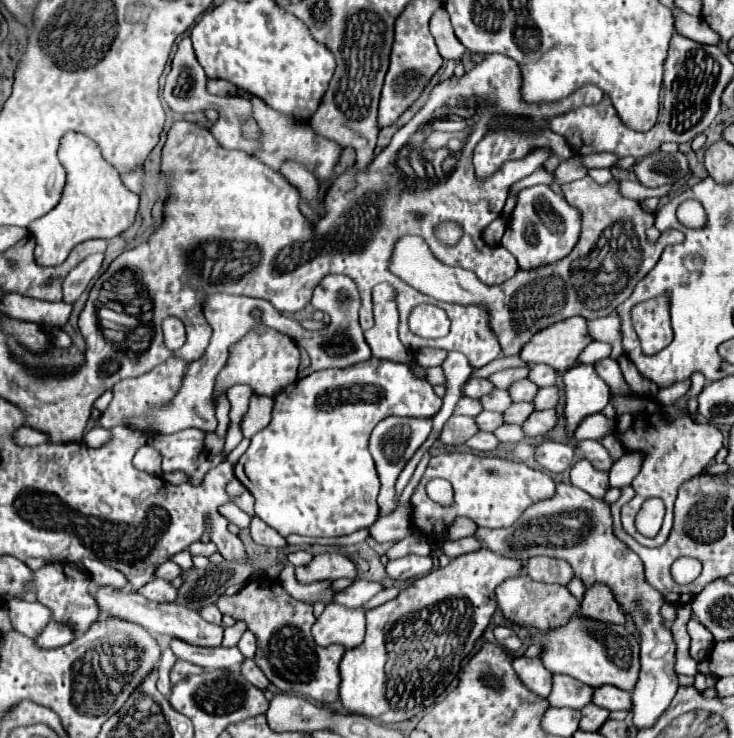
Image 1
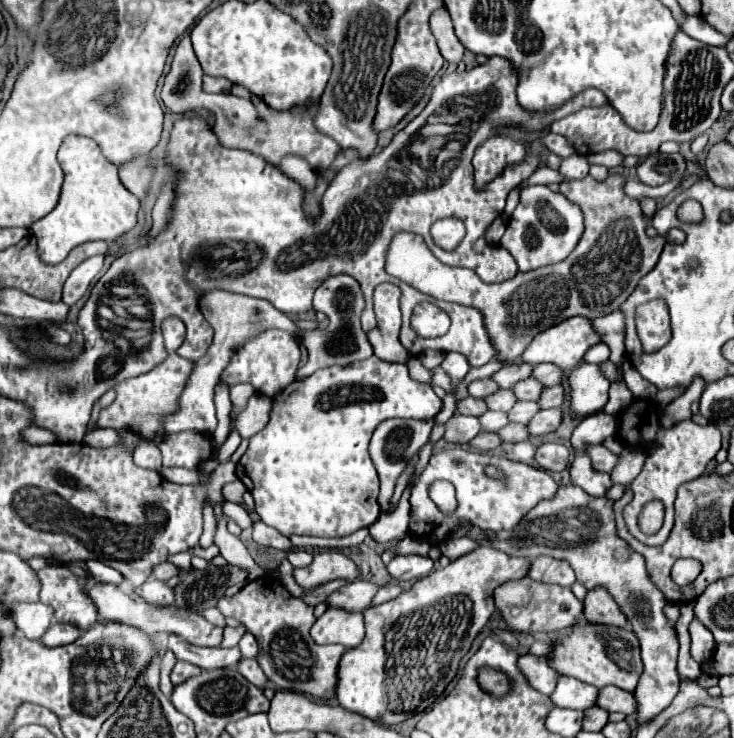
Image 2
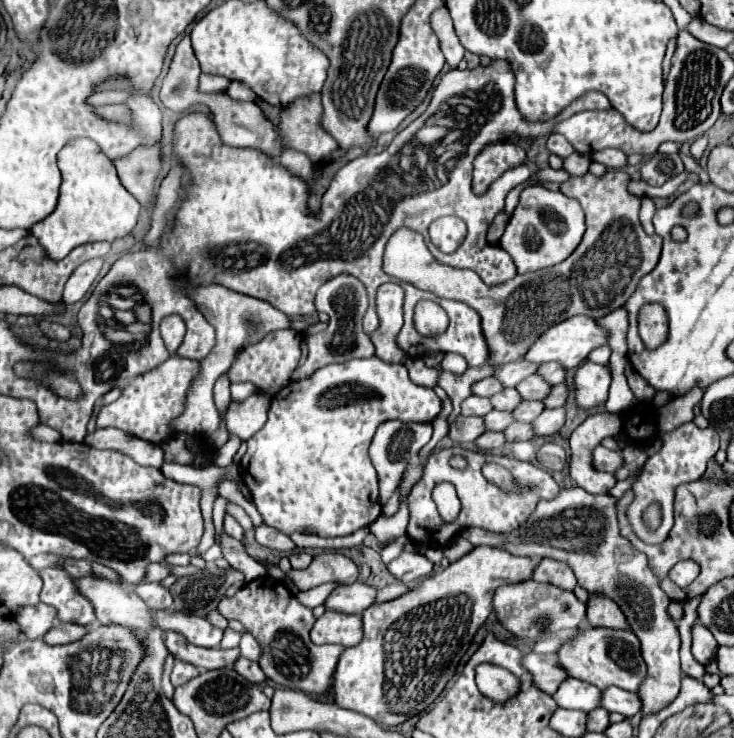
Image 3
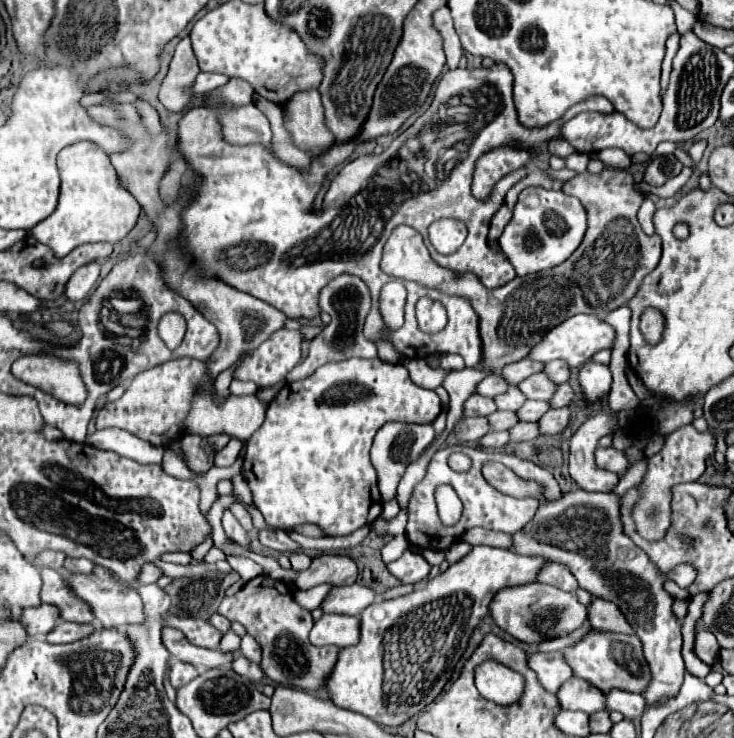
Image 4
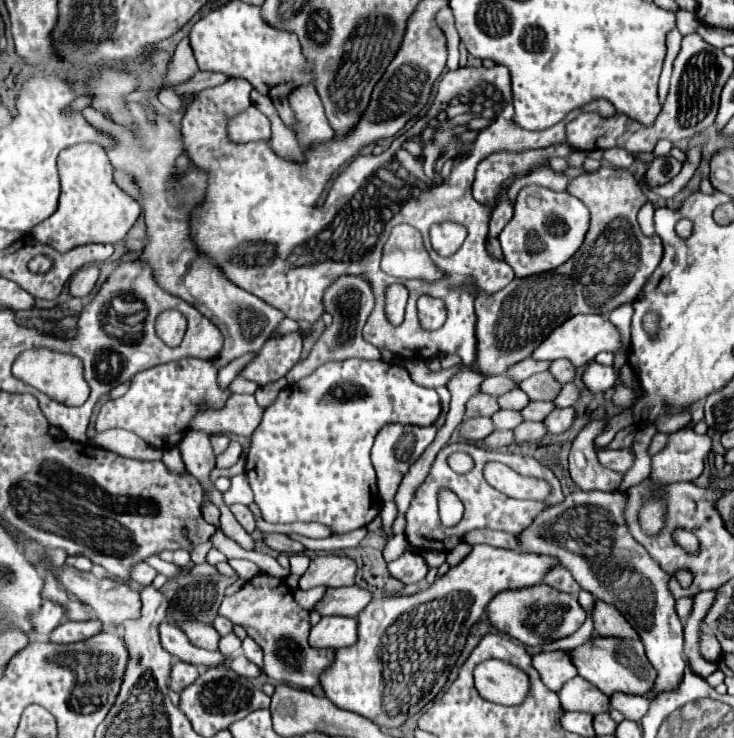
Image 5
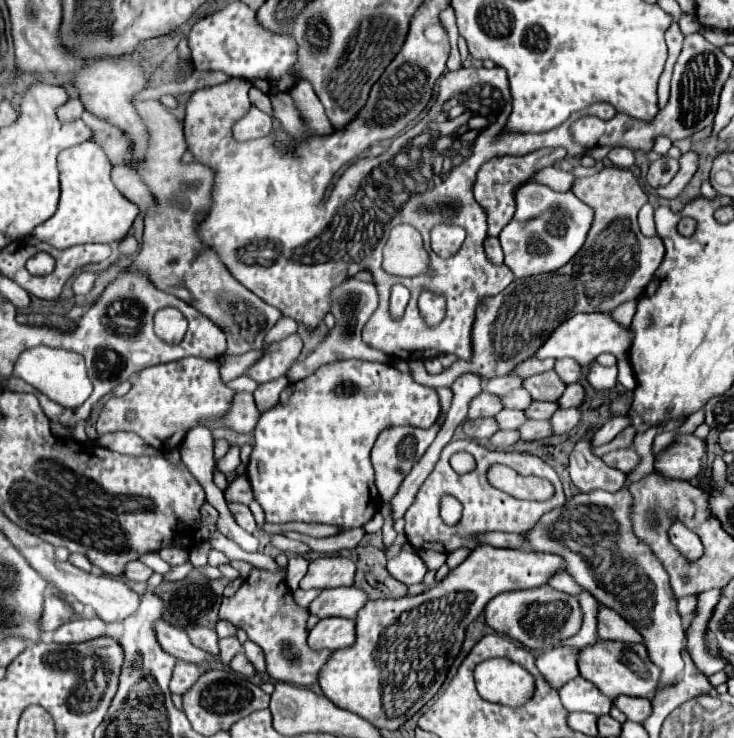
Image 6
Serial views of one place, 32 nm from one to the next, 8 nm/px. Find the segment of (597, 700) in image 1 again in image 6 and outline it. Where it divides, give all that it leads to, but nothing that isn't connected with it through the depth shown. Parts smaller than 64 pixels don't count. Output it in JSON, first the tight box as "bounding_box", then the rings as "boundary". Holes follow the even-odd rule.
{"bounding_box":[612,696,650,722],"boundary":[[[618,696],[612,702],[620,712],[626,714],[632,722],[642,722],[650,714],[650,700],[648,698],[636,698],[636,696]]]}

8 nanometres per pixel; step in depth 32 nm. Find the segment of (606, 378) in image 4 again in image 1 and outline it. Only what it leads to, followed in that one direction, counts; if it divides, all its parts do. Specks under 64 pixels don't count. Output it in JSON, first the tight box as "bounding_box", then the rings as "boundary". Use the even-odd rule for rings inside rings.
{"bounding_box":[562,364,610,442],"boundary":[[[580,364],[562,374],[564,382],[564,412],[562,418],[566,422],[566,440],[574,442],[576,426],[584,416],[602,412],[602,408],[610,402],[610,392],[604,380],[598,378],[594,366]]]}

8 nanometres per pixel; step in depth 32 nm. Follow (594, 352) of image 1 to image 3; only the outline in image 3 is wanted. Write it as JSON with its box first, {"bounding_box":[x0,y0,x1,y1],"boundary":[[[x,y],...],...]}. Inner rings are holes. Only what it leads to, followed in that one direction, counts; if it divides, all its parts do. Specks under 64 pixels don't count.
{"bounding_box":[588,346,610,364],"boundary":[[[600,346],[600,348],[594,348],[588,354],[588,360],[590,362],[598,362],[598,364],[606,364],[608,362],[608,356],[610,356],[610,348],[608,346]]]}

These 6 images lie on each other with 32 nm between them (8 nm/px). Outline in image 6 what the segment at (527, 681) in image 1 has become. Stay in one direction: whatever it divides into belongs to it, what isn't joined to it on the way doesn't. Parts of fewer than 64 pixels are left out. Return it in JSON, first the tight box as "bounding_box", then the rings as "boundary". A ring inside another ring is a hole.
{"bounding_box":[536,648,578,690],"boundary":[[[550,648],[536,656],[536,668],[542,672],[544,680],[552,684],[552,688],[560,690],[568,680],[578,676],[576,652],[578,648]]]}

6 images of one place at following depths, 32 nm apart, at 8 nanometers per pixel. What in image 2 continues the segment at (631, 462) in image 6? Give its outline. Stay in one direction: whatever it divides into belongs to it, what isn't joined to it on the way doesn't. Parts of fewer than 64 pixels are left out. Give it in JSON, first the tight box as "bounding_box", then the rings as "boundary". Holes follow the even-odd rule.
{"bounding_box":[588,444,618,472],"boundary":[[[588,444],[588,456],[596,470],[600,472],[612,472],[614,464],[618,462],[618,456],[608,452],[602,444]]]}

